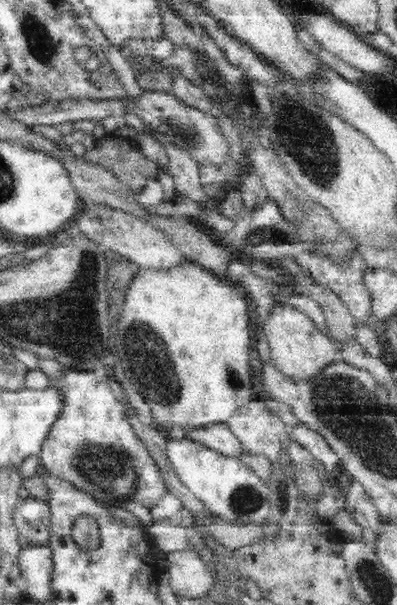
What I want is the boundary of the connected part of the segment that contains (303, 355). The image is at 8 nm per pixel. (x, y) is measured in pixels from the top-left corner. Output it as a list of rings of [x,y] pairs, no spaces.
[[[276,303],[271,311],[269,320],[264,326],[264,338],[270,347],[270,364],[272,369],[292,384],[312,383],[328,366],[334,365],[339,359],[337,350],[326,336],[316,330],[314,322],[290,305]]]

